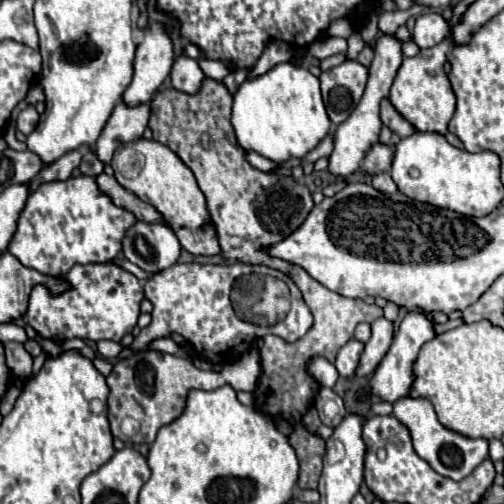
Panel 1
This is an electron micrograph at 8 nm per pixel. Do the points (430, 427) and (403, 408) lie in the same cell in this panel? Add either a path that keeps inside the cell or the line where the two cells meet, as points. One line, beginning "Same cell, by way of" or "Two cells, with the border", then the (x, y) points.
Same cell, by way of (423, 418)

